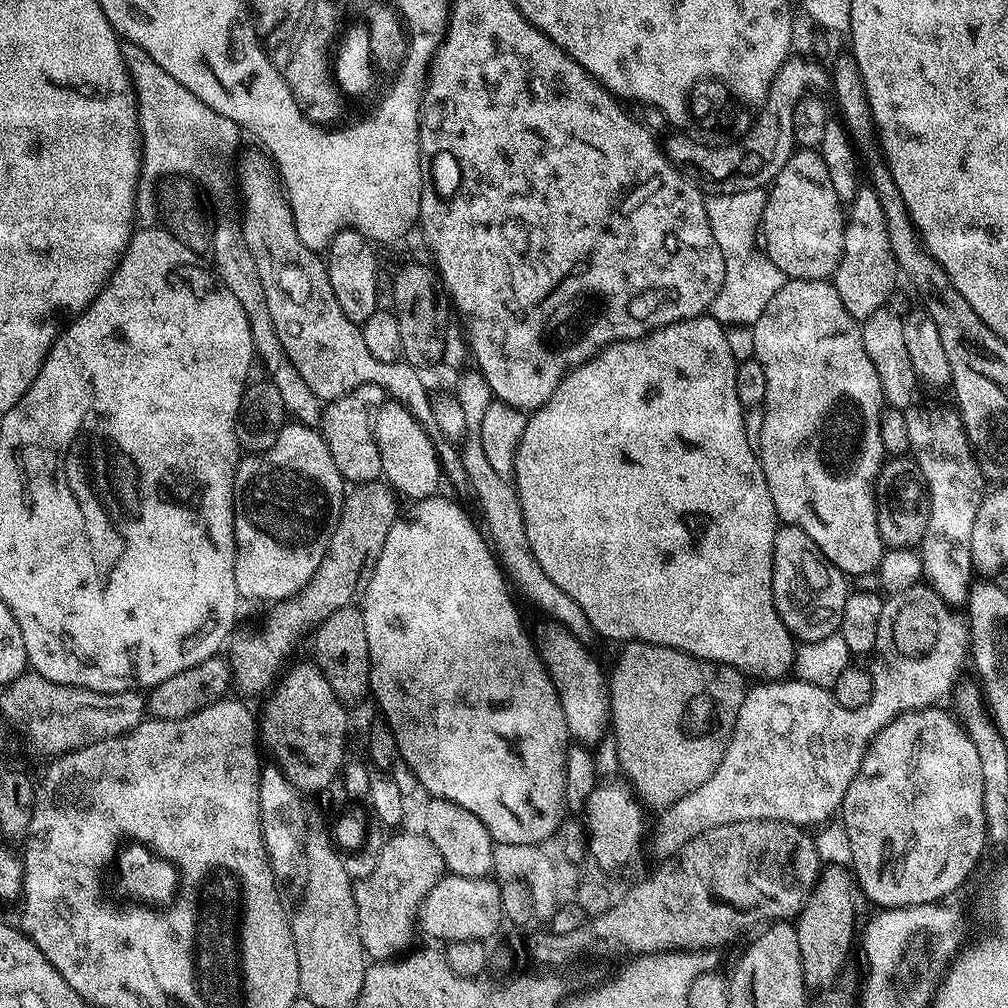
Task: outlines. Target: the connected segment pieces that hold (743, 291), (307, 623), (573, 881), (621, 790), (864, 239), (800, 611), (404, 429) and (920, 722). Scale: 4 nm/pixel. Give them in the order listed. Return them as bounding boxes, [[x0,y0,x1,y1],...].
[[704,189,786,326],[230,480,398,697],[493,839,582,922],[582,783,644,868],[834,186,898,322],[772,524,850,642],[372,402,441,502],[842,706,988,909]]

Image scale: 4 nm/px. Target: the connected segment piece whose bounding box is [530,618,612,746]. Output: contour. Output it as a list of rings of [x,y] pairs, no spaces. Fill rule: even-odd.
[[[551,618],[541,619],[541,624],[531,629],[530,635],[536,646],[536,653],[540,655],[540,661],[545,670],[550,674],[550,682],[554,682],[554,690],[558,694],[558,702],[562,702],[562,714],[566,718],[568,735],[577,743],[585,746],[596,746],[603,738],[604,732],[609,731],[612,719],[612,695],[608,693],[609,677],[606,668],[592,657],[592,652],[579,640],[577,633],[571,628],[562,626],[557,620]]]

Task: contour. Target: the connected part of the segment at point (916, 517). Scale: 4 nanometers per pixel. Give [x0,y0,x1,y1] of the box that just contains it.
[876,454,929,549]

